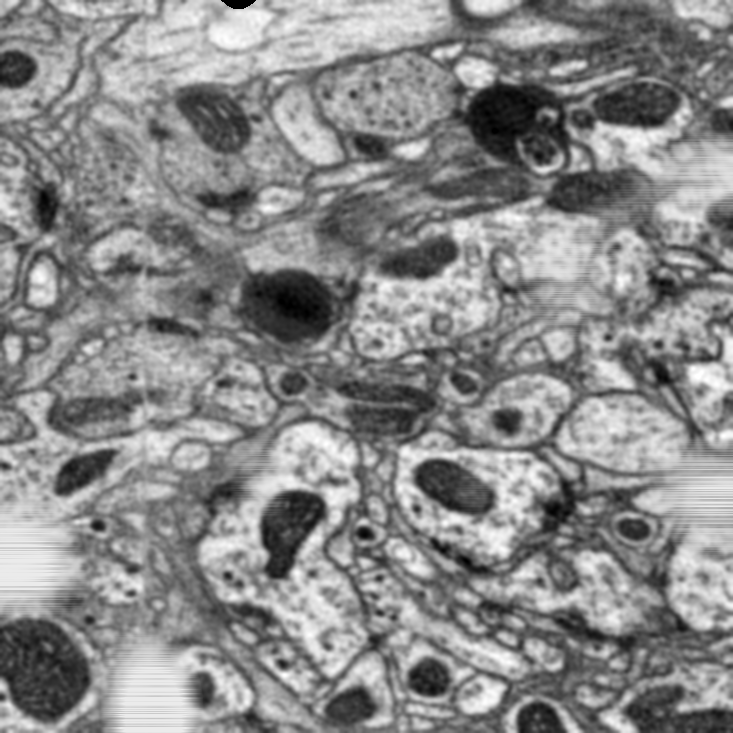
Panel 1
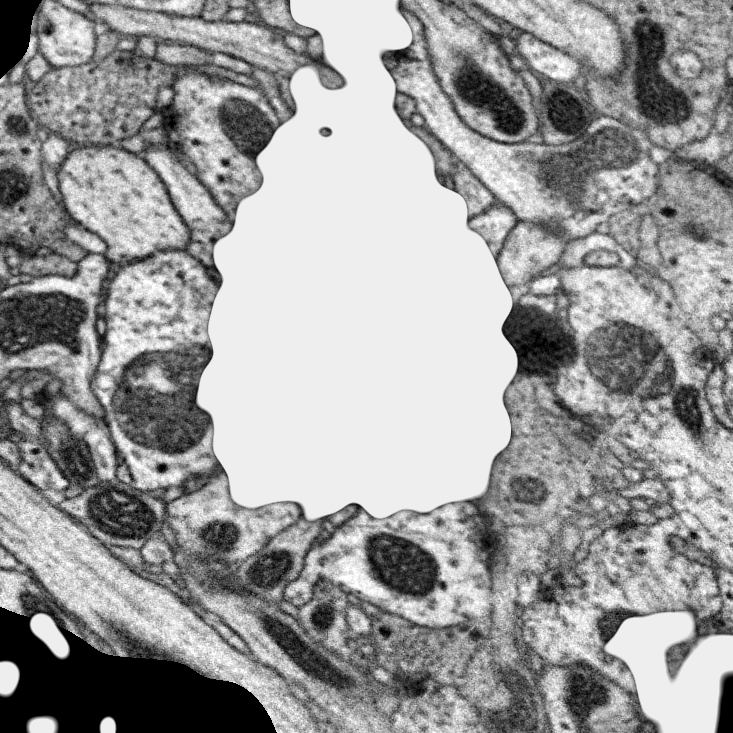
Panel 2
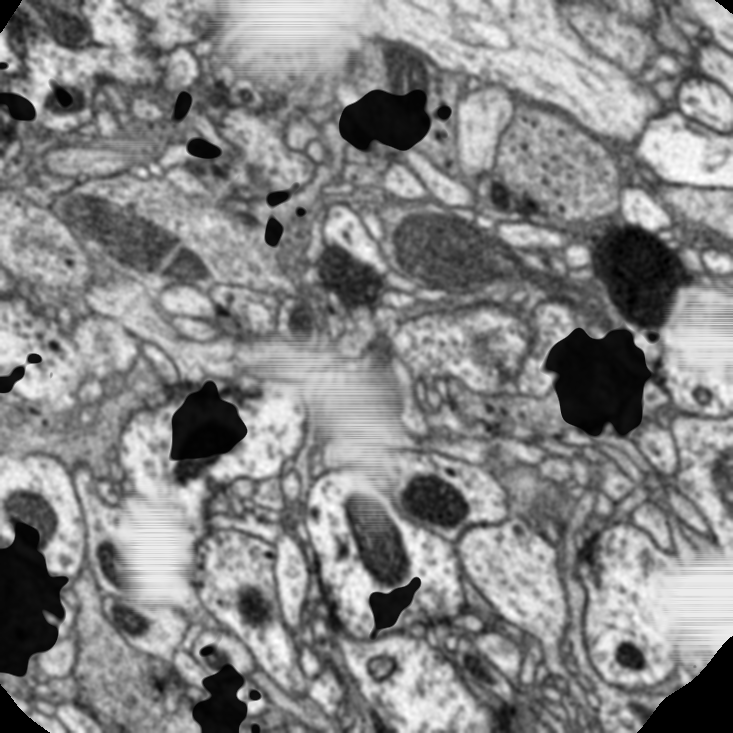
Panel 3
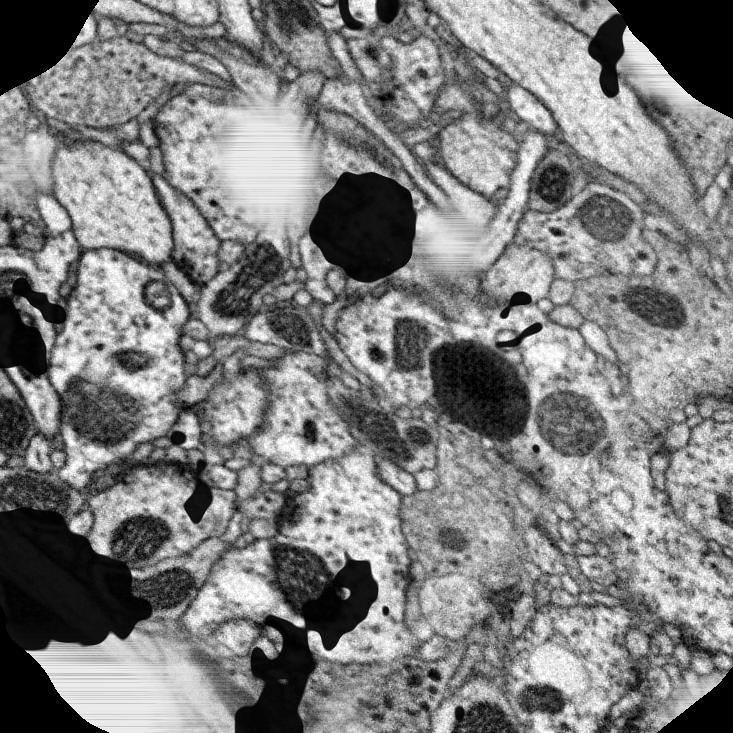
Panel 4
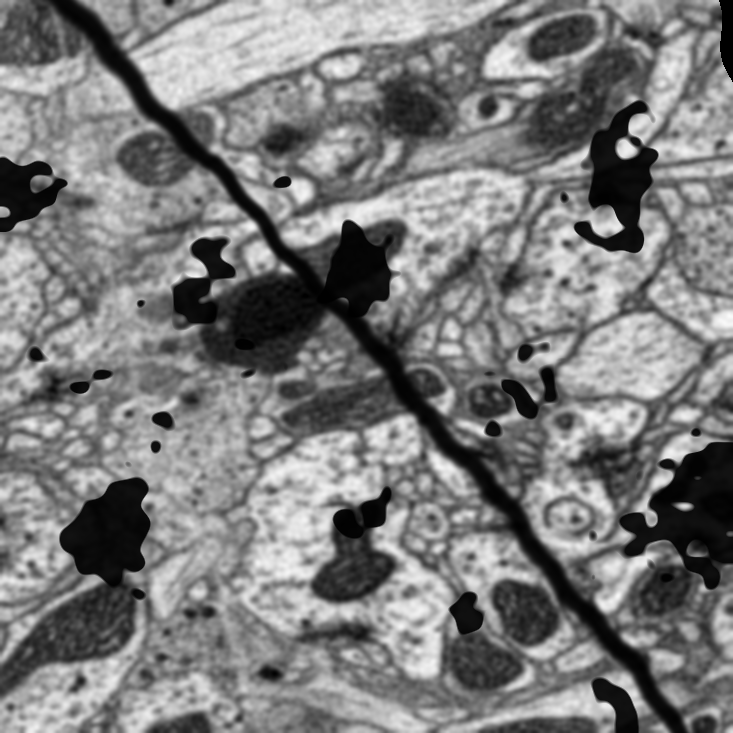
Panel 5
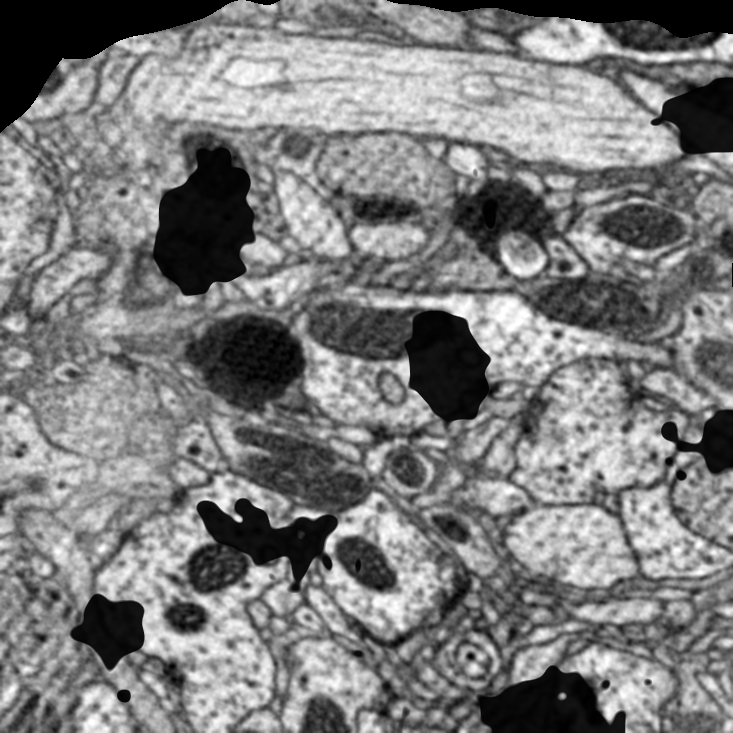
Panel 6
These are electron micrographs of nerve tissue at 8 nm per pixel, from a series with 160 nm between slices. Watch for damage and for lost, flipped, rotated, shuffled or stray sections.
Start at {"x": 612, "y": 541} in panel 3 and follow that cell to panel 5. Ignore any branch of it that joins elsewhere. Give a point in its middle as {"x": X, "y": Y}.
{"x": 717, "y": 317}

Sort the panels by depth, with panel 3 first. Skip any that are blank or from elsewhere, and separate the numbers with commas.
3, 1, 6, 5, 4, 2

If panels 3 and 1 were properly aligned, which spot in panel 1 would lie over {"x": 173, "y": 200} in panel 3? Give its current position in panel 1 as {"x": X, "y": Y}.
{"x": 112, "y": 356}

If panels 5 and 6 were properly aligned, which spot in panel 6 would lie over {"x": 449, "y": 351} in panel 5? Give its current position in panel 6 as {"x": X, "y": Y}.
{"x": 438, "y": 454}

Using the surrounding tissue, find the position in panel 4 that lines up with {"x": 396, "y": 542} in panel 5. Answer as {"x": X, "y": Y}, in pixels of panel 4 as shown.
{"x": 273, "y": 530}

